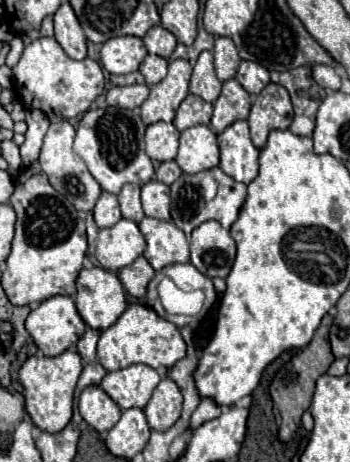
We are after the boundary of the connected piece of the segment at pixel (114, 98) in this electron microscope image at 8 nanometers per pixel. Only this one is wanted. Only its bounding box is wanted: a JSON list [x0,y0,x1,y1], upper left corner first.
[106,84,148,108]

